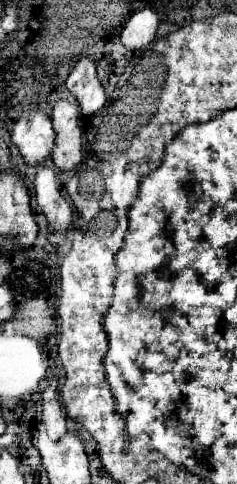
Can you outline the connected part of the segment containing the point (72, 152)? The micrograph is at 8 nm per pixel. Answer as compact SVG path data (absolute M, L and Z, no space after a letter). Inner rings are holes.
M68 96L54 106L52 122L56 130L56 146L52 162L60 172L72 170L82 162L82 130L80 130L80 106L76 98Z

